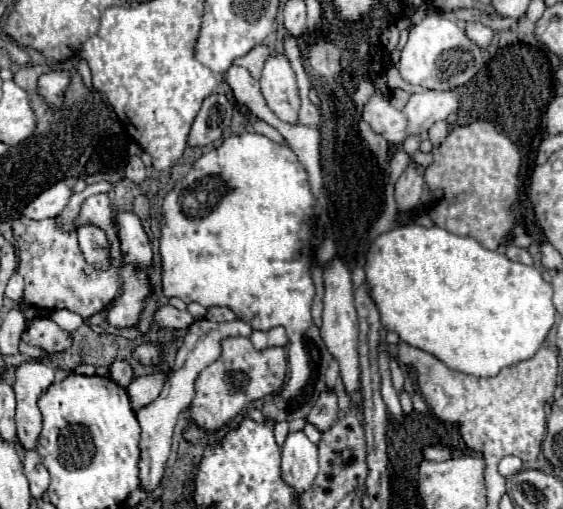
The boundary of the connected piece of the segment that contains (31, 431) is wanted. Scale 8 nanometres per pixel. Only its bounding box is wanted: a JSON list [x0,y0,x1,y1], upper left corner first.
[16,360,54,450]

